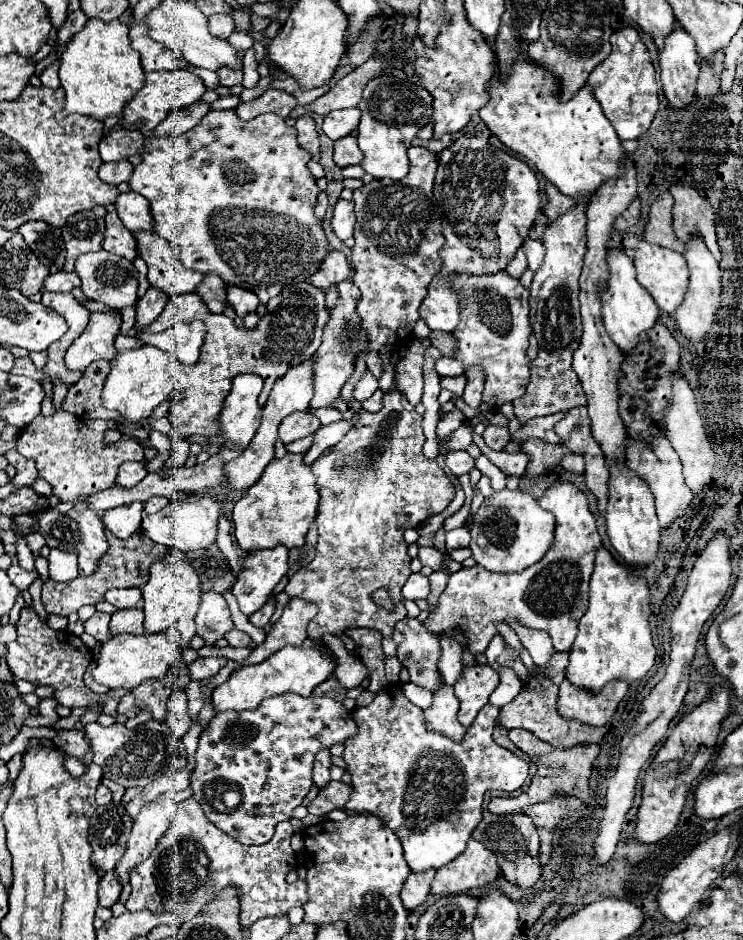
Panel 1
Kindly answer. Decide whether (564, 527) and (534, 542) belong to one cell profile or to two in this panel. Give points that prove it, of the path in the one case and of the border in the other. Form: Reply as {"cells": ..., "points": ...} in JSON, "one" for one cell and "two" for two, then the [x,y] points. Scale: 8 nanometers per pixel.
{"cells":"two","points":[[487,569],[493,573],[519,574],[545,557],[547,551],[549,551],[554,543],[555,518],[552,513],[544,510],[539,505],[538,500]]}

